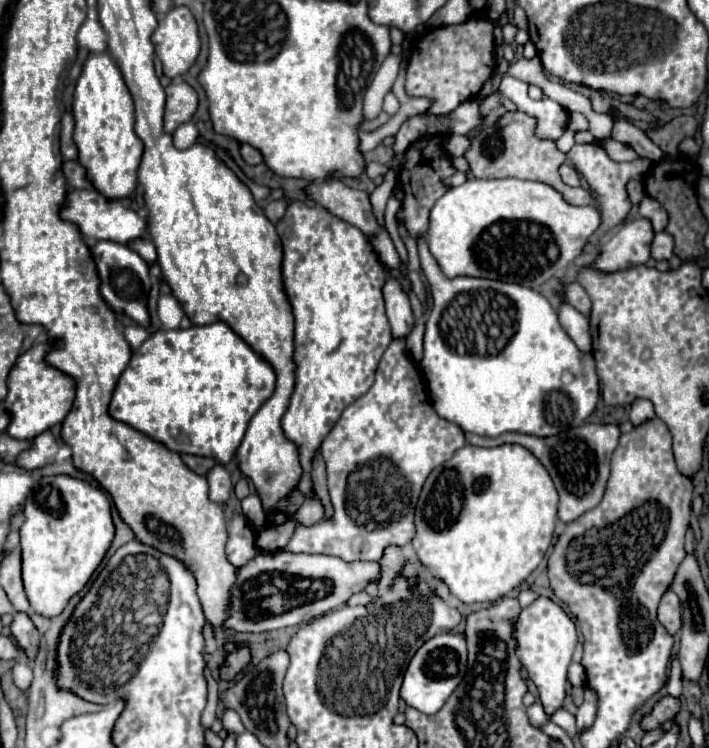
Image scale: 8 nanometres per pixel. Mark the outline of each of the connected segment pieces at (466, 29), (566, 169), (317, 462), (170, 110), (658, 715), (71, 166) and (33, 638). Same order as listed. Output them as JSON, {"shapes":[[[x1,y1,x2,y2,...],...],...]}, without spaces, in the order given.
{"shapes":[[[477,16,457,26,441,26,421,36,413,48,405,68,405,92,409,96,427,96,433,100,429,114,449,114,461,102,475,98,483,82,495,70,495,38,491,20]],[[561,164,561,166,559,166,559,174,561,174,561,180,563,180,567,186,579,186,579,184,581,184,579,174,577,174,575,168,569,166,569,164]],[[317,454,315,460,313,460,313,488,315,488,315,494,317,498,323,502,325,506,325,514,327,518,331,518,333,514,333,506,331,506,331,500,329,500,329,492,327,492,327,476,325,476,325,462,323,458]],[[171,82,165,104,165,130,173,134,177,126,189,122,197,110,197,92,187,82]],[[665,696,663,700,659,700,659,702,655,704,653,712,643,718,641,724,643,724,645,730,653,730,653,728,657,728,659,724,663,724,665,720,673,720,673,718,677,716,679,708,681,708,681,702,679,702,677,698]],[[71,160,71,162,63,162,63,172,67,176,67,182,71,188,77,188,77,190,85,190,85,188,93,188,93,184,89,182,87,178,87,170,77,162,77,160]],[[15,612,11,632,13,632,15,640,19,642,19,646,25,650,27,658,33,658,37,654,37,648,39,648,39,632,33,626,27,612]]]}

